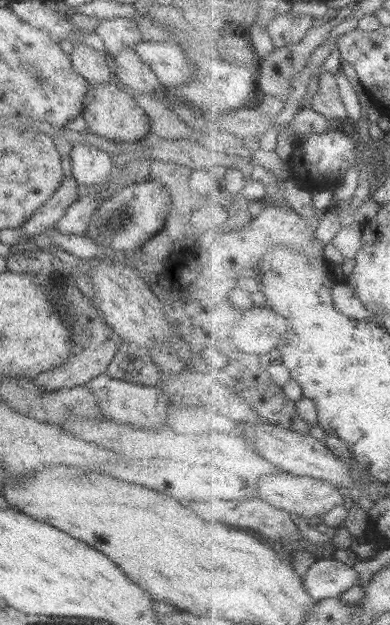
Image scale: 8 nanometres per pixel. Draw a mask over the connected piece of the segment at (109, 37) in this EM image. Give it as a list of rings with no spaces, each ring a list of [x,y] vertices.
[[[127,18],[101,19],[93,32],[101,38],[105,51],[110,56],[116,56],[141,41],[135,26],[136,24]]]

